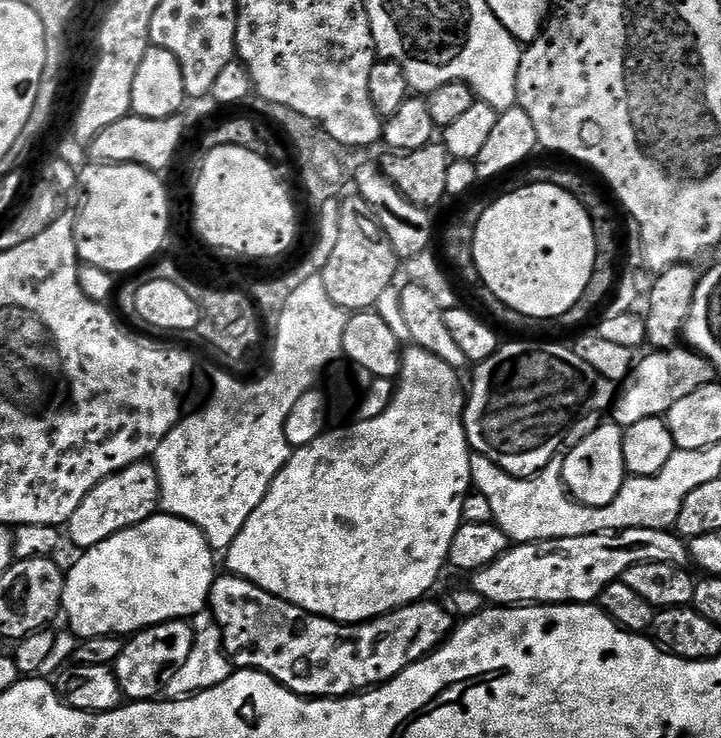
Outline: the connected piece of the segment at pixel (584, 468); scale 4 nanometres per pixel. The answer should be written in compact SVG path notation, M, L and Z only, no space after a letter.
M615 422L600 424L588 432L564 456L564 487L573 500L586 506L606 506L618 498L626 479L622 442L624 429Z

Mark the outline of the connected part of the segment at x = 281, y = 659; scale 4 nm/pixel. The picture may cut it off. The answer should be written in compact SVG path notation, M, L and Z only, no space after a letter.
M231 574L217 575L208 596L208 608L222 630L224 648L237 669L265 672L282 687L305 698L343 698L382 685L402 674L402 670L423 656L429 656L448 639L454 627L453 613L444 604L435 604L432 598L404 604L393 612L376 616L373 620L363 620L360 624L339 624L336 620L307 612L289 600L262 590L254 582Z

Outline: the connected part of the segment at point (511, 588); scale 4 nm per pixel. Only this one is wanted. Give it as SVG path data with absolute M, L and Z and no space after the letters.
M645 528L599 532L582 538L535 540L509 547L497 560L471 573L470 587L492 606L590 604L607 584L617 583L627 568L642 562L666 562L688 568L687 543L675 531Z

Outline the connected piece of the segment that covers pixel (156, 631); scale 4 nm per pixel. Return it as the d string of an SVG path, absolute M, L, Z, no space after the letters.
M187 619L167 620L135 633L118 654L114 671L120 691L129 701L154 700L163 693L174 670L186 662L190 646L194 646L195 627Z

